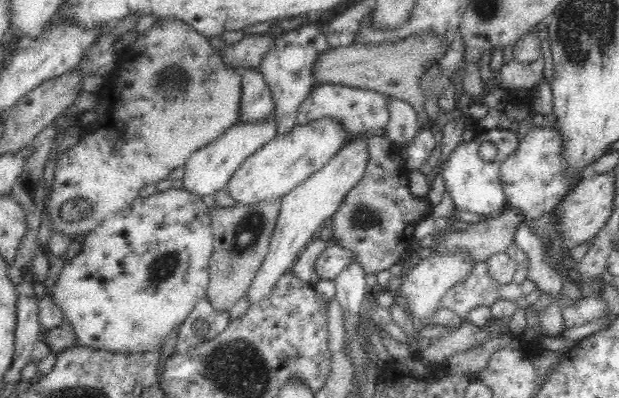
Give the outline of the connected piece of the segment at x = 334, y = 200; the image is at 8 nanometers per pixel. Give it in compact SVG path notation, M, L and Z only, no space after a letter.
M366 134L348 140L321 171L311 174L298 187L282 197L277 223L271 233L267 253L245 291L249 306L254 306L270 296L279 277L292 271L293 265L307 244L318 236L324 221L337 211L339 203L344 201L347 193L360 181L367 163L367 146L363 142L363 136Z

